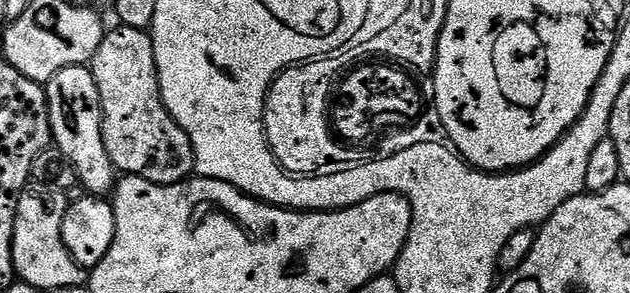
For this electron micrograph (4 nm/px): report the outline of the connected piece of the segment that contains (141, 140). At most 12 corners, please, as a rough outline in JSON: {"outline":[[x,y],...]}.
{"outline":[[116,24],[90,63],[121,175],[193,177],[152,35]]}

